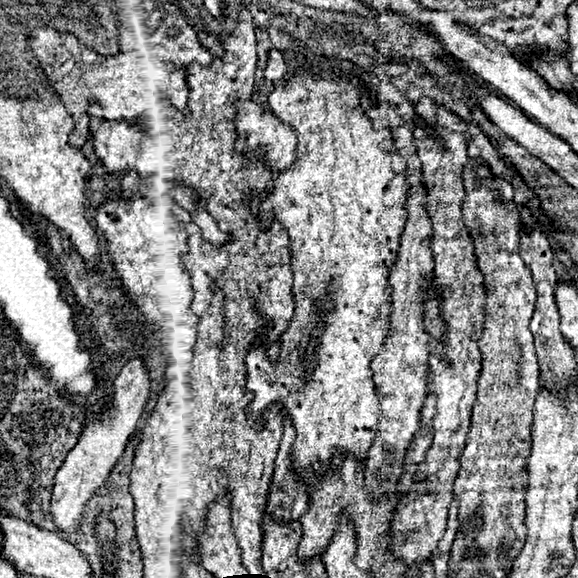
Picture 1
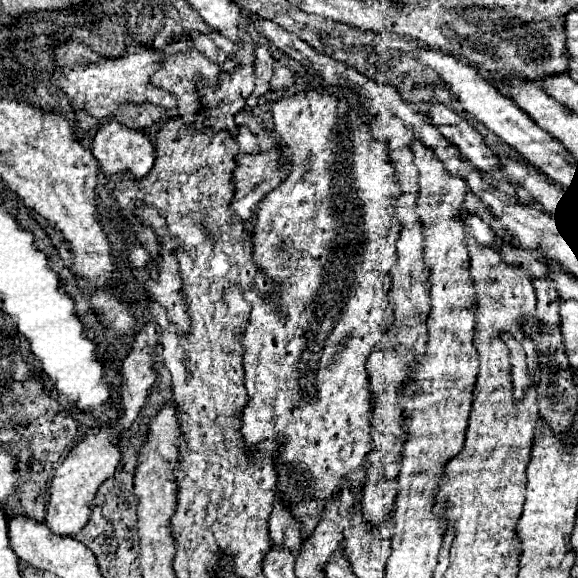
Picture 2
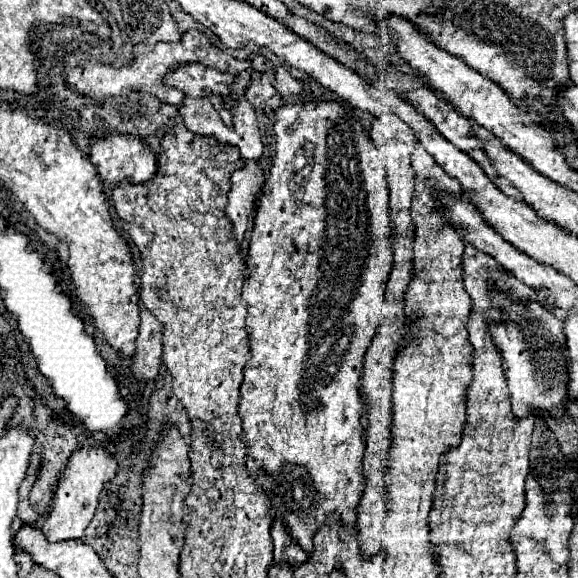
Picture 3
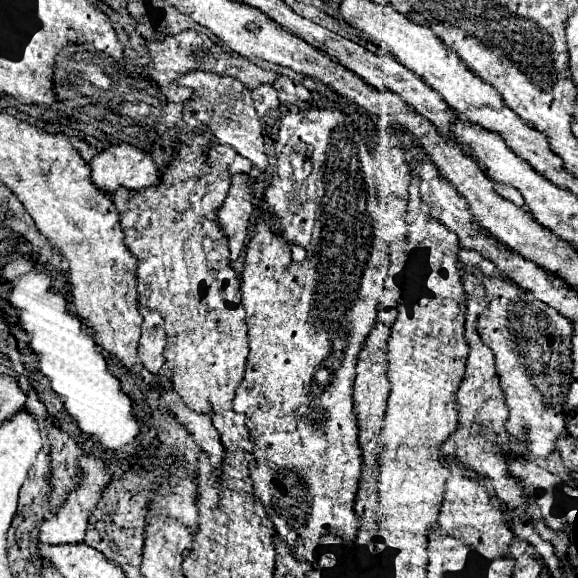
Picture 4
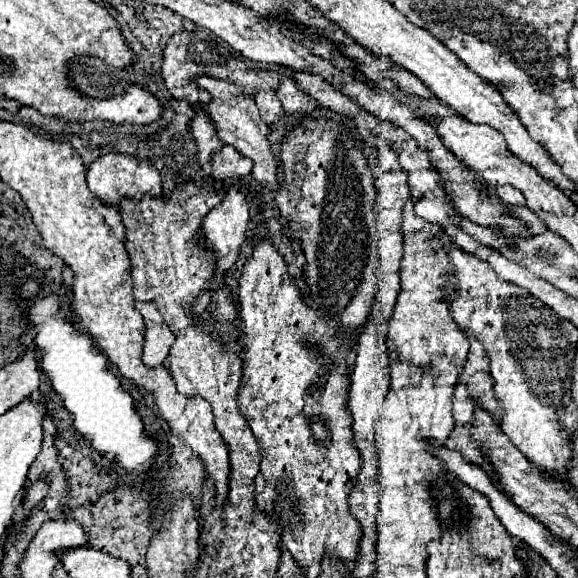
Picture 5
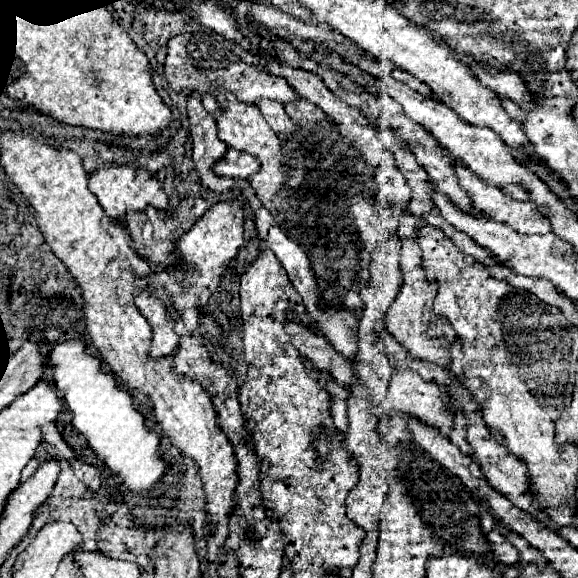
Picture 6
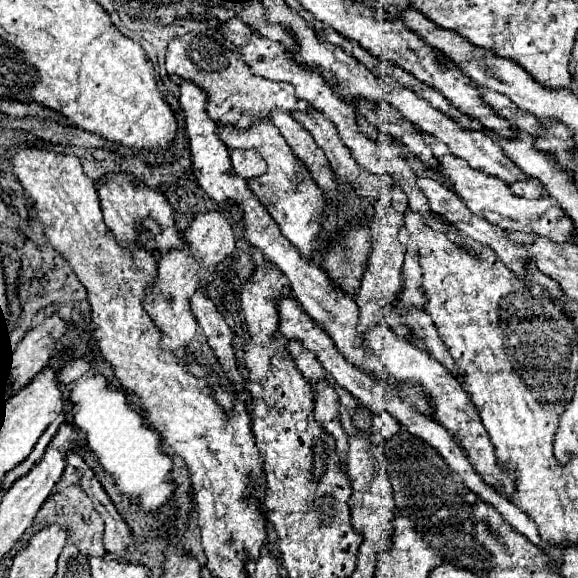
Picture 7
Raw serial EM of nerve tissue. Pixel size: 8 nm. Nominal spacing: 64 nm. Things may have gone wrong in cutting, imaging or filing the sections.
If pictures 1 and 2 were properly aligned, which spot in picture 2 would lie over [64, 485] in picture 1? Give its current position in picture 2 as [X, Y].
[64, 479]

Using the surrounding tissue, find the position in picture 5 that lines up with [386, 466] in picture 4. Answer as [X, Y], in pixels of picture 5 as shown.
[386, 466]

